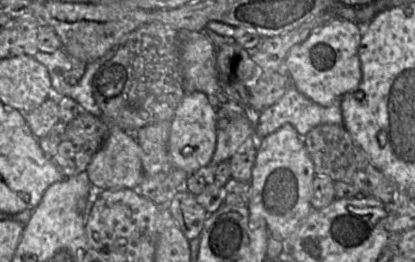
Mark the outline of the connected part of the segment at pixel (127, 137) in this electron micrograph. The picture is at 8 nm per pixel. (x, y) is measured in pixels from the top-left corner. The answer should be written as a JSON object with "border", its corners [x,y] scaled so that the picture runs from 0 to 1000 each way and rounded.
{"border":[[[263,473],[265,492],[255,531],[214,626],[207,660],[224,718],[243,725],[333,721],[345,679],[342,573],[318,504],[304,504],[275,473]]]}

